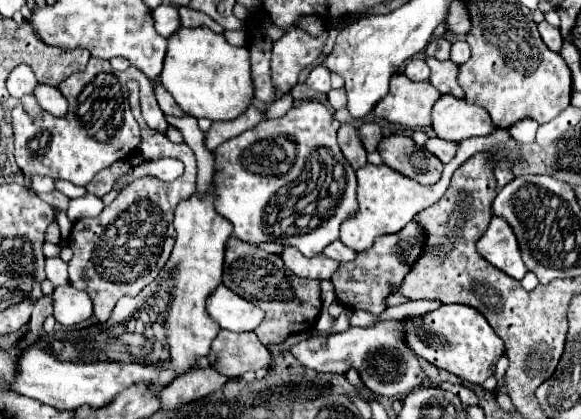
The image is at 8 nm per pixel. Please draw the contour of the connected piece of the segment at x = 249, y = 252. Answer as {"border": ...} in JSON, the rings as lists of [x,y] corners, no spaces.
{"border":[[[230,237],[226,243],[222,283],[236,295],[264,309],[266,317],[256,327],[256,333],[264,345],[282,343],[292,333],[310,333],[322,309],[320,281],[296,277],[290,269],[282,265],[282,259],[278,255],[266,253],[250,243],[240,241],[238,237]]]}

